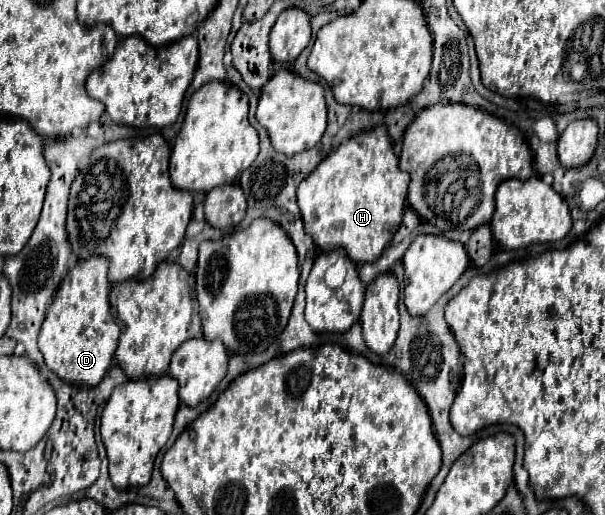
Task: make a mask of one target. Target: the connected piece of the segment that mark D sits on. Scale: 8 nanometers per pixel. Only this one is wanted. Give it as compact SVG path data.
M93 257L69 269L43 321L39 349L45 357L45 365L67 383L97 385L113 363L119 325L109 307L111 285L107 281L107 267L109 263L105 257Z

